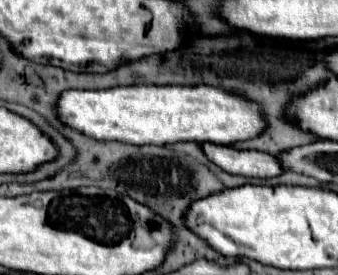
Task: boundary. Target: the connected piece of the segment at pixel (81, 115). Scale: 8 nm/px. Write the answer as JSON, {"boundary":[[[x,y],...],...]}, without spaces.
{"boundary":[[[131,85],[103,91],[69,89],[59,95],[55,113],[63,125],[95,141],[121,141],[131,145],[165,145],[177,141],[231,145],[241,139],[257,137],[265,125],[257,103],[209,85]]]}

